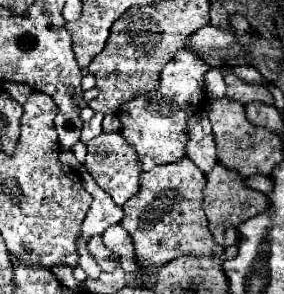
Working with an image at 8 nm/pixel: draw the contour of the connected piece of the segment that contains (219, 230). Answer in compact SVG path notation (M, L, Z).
M216 165L208 175L206 175L206 187L204 187L204 211L206 211L206 217L208 217L208 227L210 227L210 233L214 237L216 243L228 247L228 245L236 245L240 235L236 231L236 227L262 213L266 207L268 207L268 199L266 195L262 195L260 191L254 191L254 189L248 189L244 185L244 177L238 175L236 171L232 169L226 169L222 165Z

